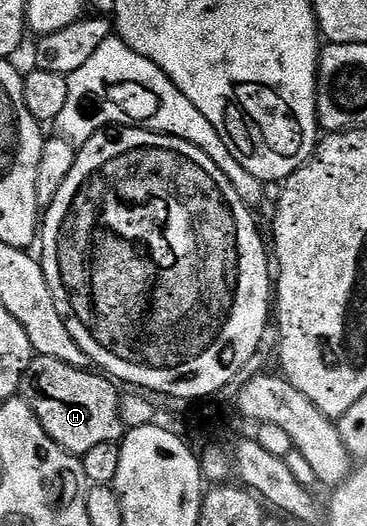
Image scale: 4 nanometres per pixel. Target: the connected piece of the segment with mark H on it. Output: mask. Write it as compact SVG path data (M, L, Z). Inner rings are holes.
M36 355L25 377L25 396L31 401L41 426L49 438L53 438L53 442L76 458L82 458L86 452L93 450L93 446L122 441L125 425L121 392L118 390L106 375L74 368L48 356ZM55 388L63 388L63 392L55 392Z

